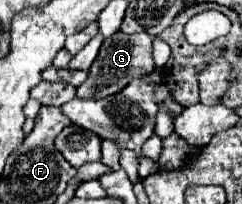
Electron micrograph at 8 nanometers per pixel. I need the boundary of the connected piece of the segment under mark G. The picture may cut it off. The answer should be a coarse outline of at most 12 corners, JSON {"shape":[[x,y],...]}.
{"shape":[[145,31],[105,39],[79,99],[119,93],[151,73]]}

